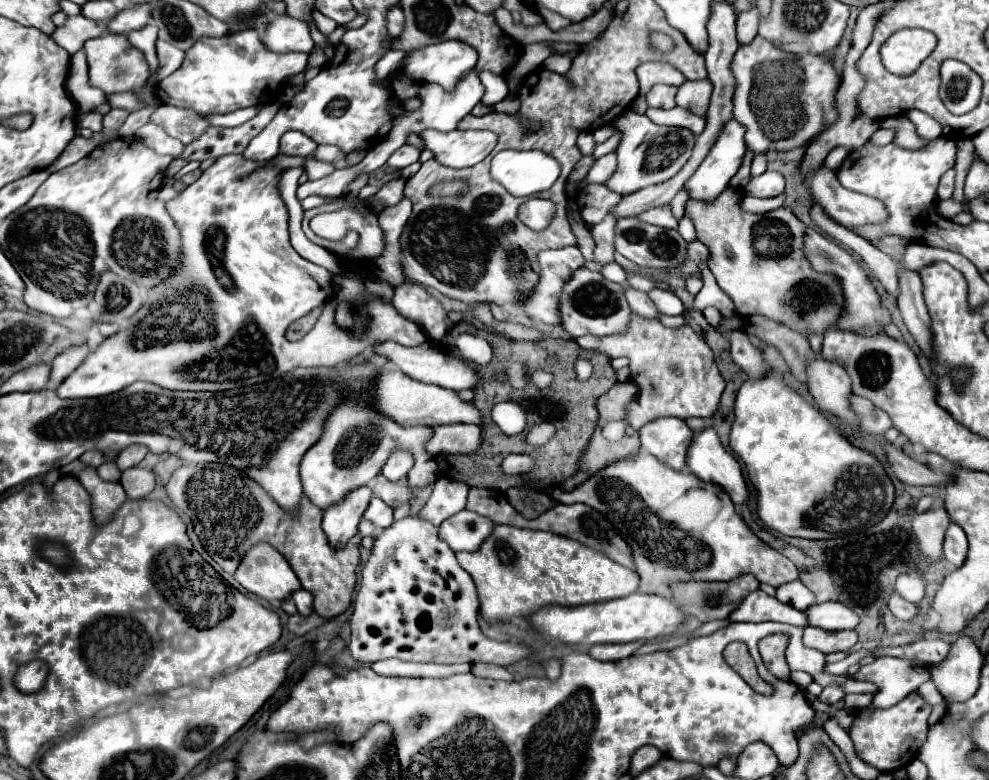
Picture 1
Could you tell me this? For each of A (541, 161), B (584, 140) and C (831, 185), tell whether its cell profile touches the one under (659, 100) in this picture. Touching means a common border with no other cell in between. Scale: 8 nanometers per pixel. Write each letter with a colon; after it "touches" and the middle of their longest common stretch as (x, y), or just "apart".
A: apart
B: apart
C: apart

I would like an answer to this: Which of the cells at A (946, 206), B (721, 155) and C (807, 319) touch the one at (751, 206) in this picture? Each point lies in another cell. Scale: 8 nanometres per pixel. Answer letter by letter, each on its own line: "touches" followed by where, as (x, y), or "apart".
A: apart
B: apart
C: touches (754, 213)

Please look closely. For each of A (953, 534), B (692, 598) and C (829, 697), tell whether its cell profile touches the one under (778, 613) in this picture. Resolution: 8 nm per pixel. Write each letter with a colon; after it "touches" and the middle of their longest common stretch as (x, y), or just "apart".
A: apart
B: touches (742, 602)
C: apart

